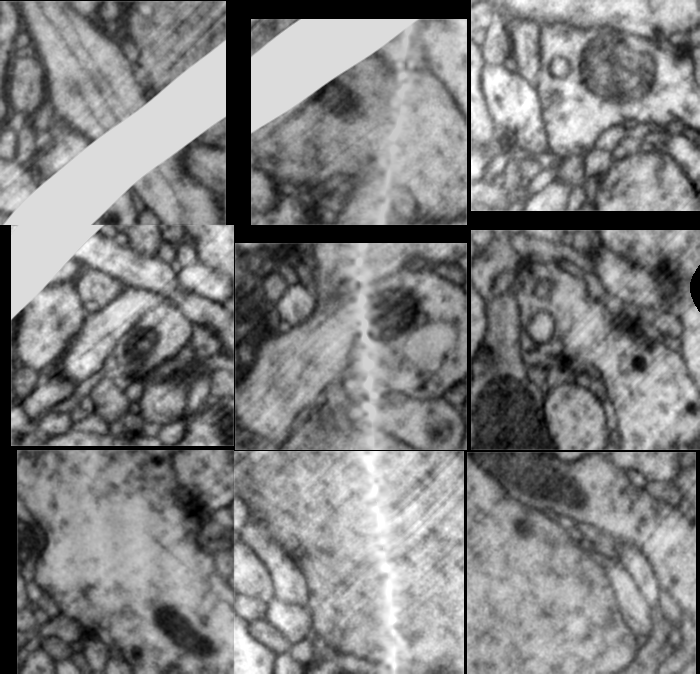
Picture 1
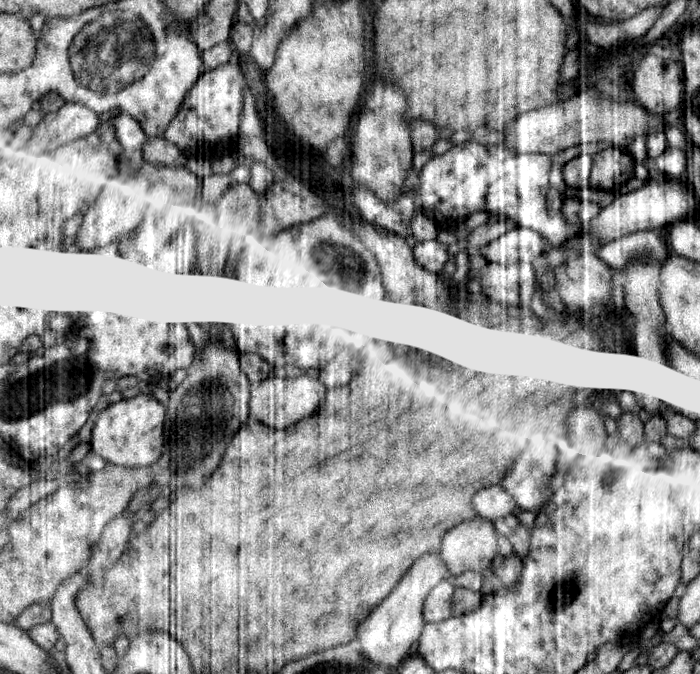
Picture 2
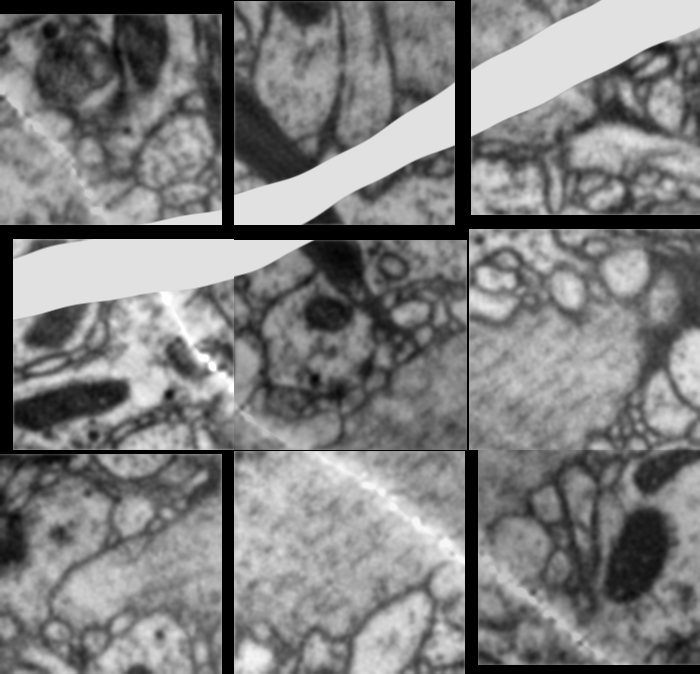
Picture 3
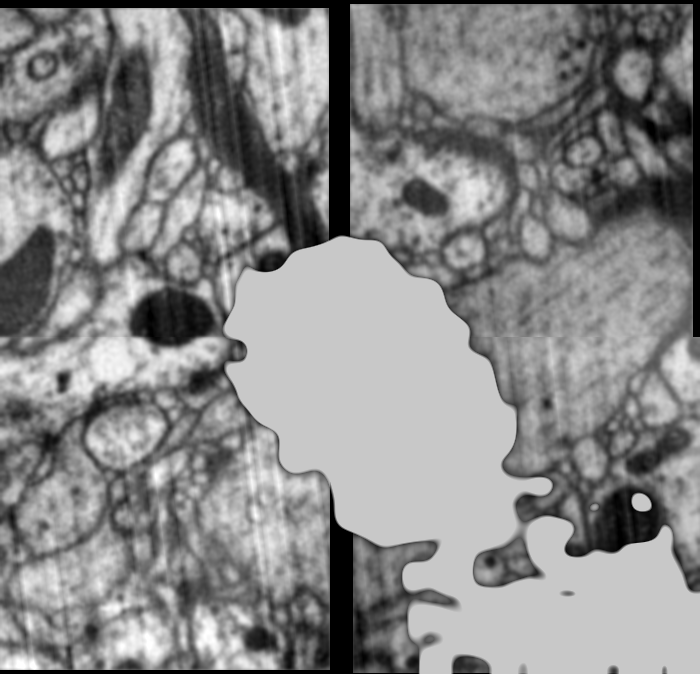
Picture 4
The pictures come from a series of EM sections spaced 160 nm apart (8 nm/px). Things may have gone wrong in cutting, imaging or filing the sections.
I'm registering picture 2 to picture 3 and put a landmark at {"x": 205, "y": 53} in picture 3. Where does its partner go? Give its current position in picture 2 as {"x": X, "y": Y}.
{"x": 231, "y": 18}

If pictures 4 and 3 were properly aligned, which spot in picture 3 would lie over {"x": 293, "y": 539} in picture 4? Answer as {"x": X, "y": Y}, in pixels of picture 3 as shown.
{"x": 310, "y": 555}

